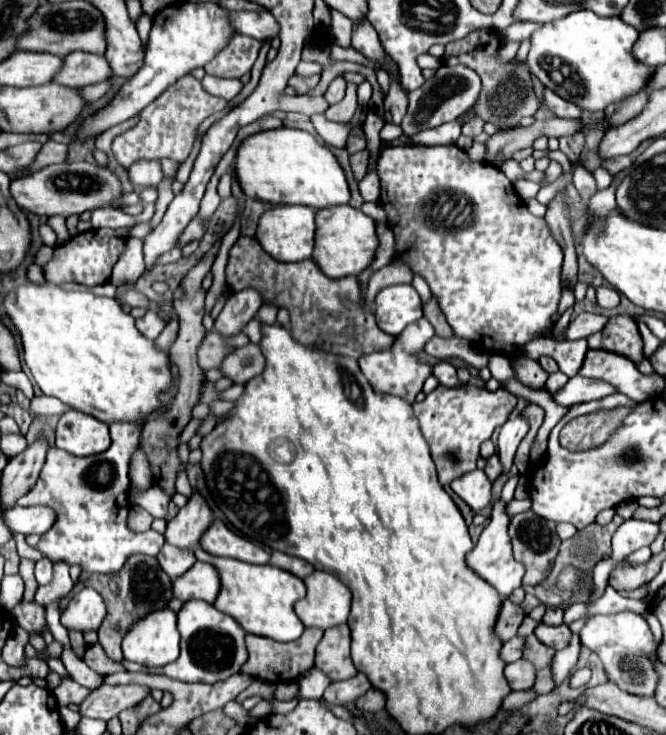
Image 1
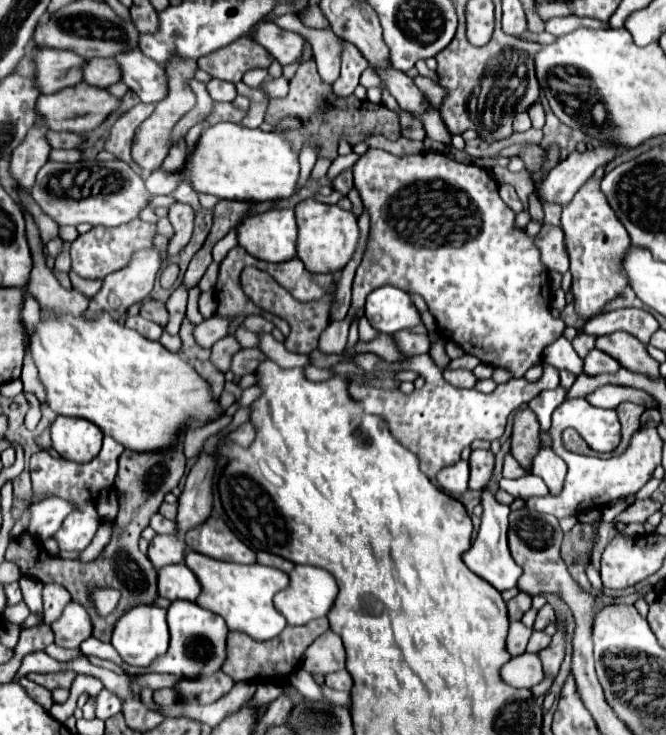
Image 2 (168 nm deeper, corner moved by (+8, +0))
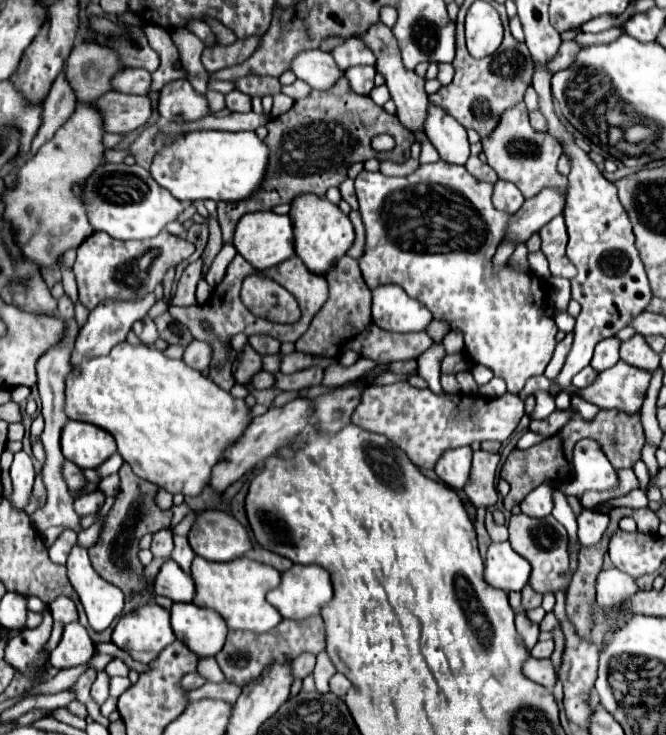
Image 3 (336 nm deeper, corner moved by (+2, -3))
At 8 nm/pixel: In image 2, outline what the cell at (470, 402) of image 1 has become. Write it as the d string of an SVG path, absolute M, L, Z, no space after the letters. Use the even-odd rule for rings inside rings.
M422 354L406 359L408 363L416 363L415 372L425 379L422 389L414 389L410 395L396 391L382 391L374 387L360 387L350 383L352 397L364 403L366 413L380 415L388 421L392 435L408 447L420 459L420 469L432 481L436 479L438 471L454 465L460 461L460 453L468 447L474 439L498 439L504 433L506 421L510 413L520 409L522 405L530 403L540 391L558 387L558 369L544 365L544 375L538 381L528 379L512 379L508 383L498 385L492 393L480 393L476 389L458 389L448 385L442 379L442 371L438 369L430 355Z

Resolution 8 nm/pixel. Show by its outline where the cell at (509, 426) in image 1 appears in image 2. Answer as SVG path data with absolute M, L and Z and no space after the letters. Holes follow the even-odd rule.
M486 485L482 489L482 525L480 525L480 531L472 543L472 547L462 555L464 557L464 563L466 567L476 573L478 577L482 577L484 581L488 581L494 589L498 591L506 591L506 589L512 589L516 587L520 575L522 575L522 569L514 563L510 551L508 551L508 541L506 541L506 531L508 531L508 515L510 515L510 507L508 505L502 505L494 493L490 491L490 487Z

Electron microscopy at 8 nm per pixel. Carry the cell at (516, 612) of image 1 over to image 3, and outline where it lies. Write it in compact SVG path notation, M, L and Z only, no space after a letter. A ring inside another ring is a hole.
M526 586L522 590L522 606L524 606L524 610L536 608L540 604L542 604L542 594L536 594L536 590L532 590L530 586Z

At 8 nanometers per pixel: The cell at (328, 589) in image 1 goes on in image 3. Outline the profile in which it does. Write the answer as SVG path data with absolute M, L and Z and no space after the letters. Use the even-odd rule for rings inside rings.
M294 564L288 572L282 572L282 582L270 590L266 594L266 600L284 616L290 620L302 620L314 614L320 614L322 604L326 604L332 598L332 582L330 582L330 574L316 564Z

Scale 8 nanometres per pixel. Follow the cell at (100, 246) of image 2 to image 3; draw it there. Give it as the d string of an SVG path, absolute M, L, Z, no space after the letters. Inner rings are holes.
M94 232L88 242L78 248L78 258L74 262L74 274L78 282L80 302L94 310L104 300L136 300L144 294L152 294L158 284L162 284L164 274L176 268L182 260L188 260L194 252L194 244L172 236L168 232L158 234L148 240L116 240L104 232Z

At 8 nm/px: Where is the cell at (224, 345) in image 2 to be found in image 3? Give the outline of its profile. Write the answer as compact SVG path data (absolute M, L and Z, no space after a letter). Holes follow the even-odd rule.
M246 346L244 354L242 354L242 362L240 362L240 366L238 366L236 374L234 374L236 382L250 386L252 376L258 374L260 370L262 370L262 356L258 352L254 352L252 346Z

